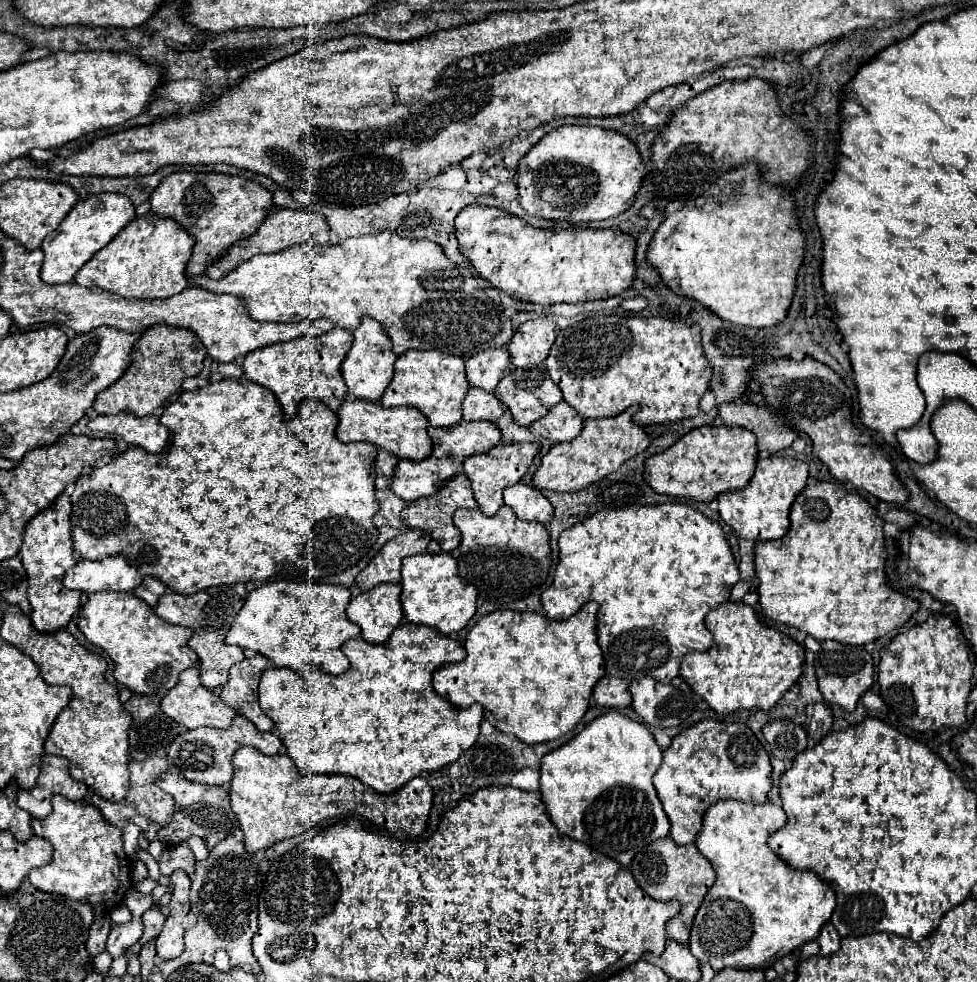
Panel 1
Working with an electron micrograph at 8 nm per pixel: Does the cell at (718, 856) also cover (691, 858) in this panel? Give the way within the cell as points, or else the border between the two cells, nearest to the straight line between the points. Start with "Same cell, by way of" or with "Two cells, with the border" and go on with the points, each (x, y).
Two cells, with the border (689, 938), (695, 916), (707, 892), (709, 892), (716, 880), (715, 870), (713, 870), (709, 860), (699, 852), (695, 843)

